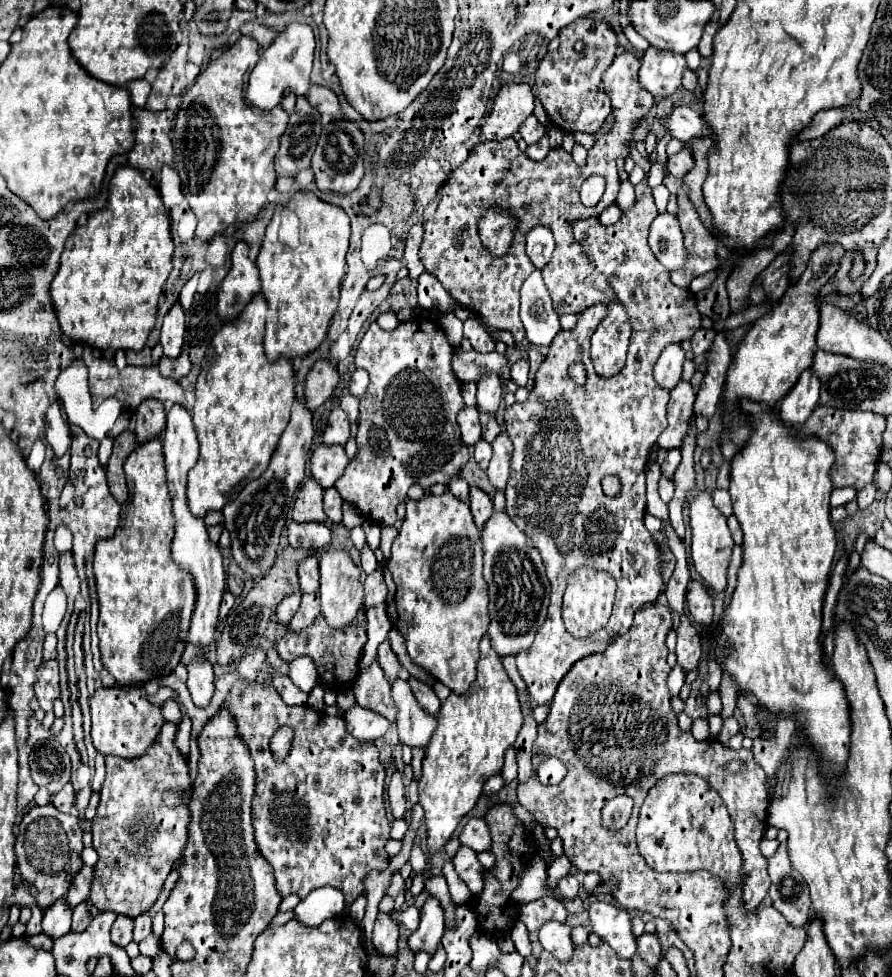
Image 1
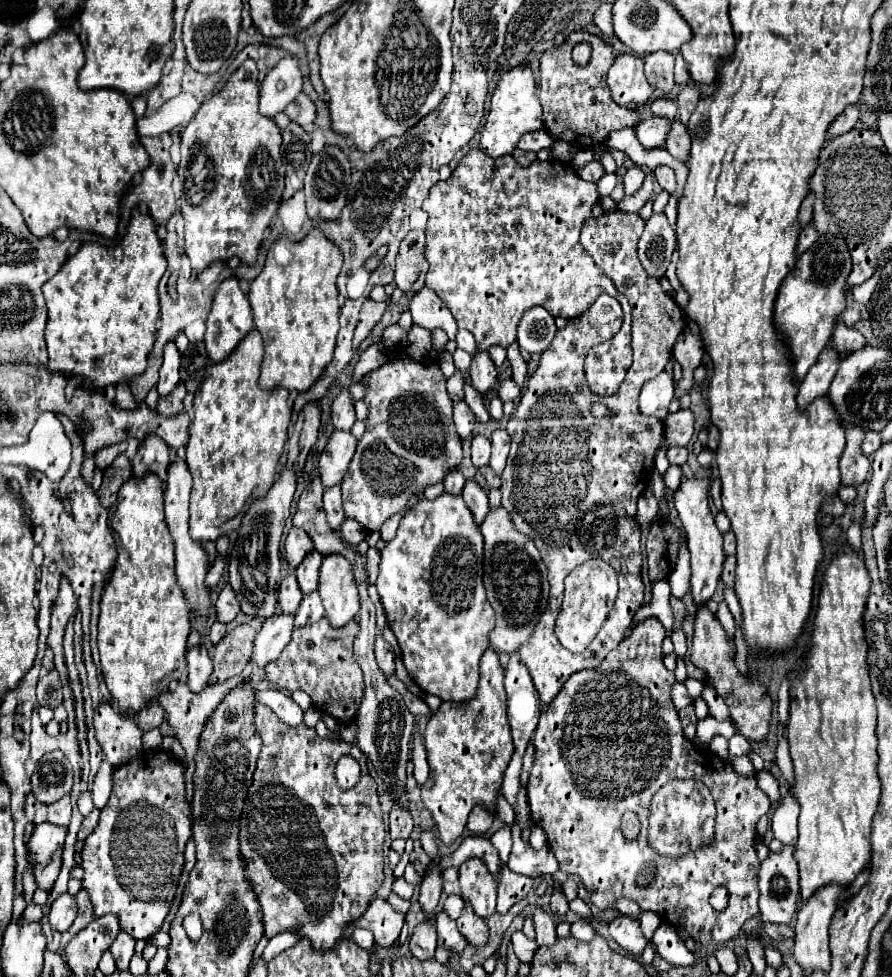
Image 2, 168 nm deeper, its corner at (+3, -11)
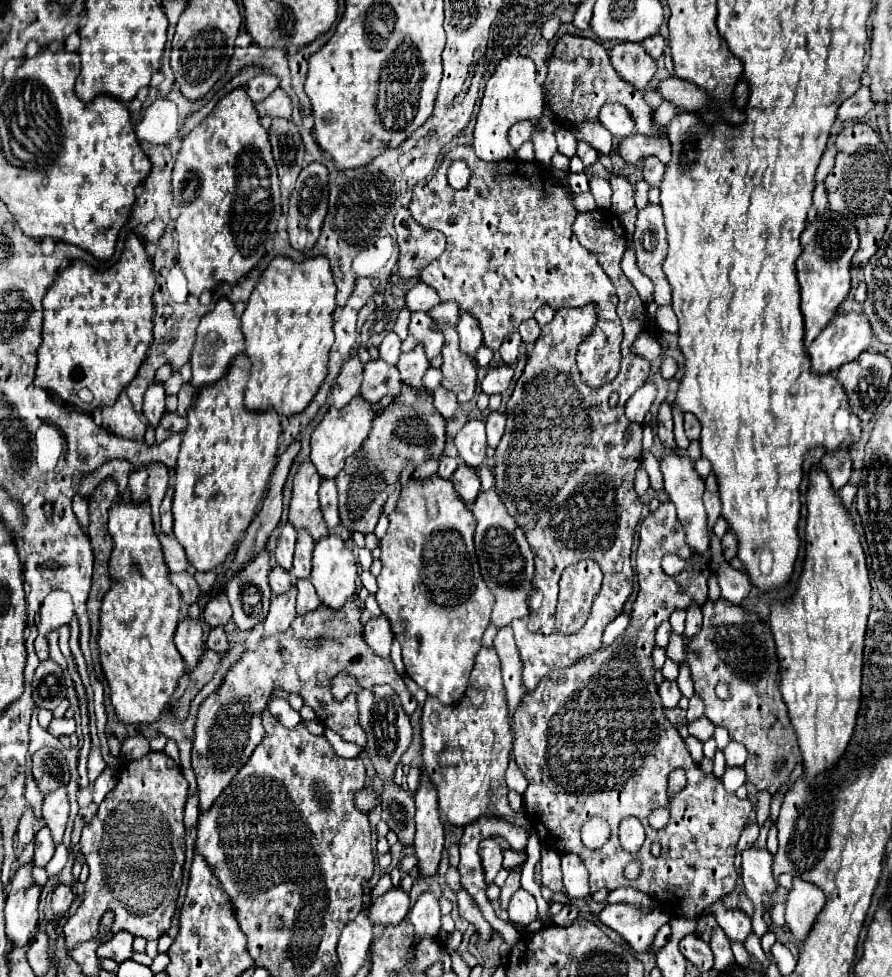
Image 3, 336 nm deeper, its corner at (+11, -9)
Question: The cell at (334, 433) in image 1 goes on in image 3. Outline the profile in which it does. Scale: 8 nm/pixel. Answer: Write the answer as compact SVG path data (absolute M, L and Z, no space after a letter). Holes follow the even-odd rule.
M353 356L343 364L341 374L331 390L333 406L335 408L347 406L351 402L351 398L357 396L357 390L361 388L361 380L363 380L363 362L359 356Z

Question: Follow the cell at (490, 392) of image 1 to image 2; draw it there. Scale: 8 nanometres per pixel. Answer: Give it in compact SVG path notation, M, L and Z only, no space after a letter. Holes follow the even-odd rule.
M477 352L477 356L473 356L469 368L469 382L483 398L487 398L489 390L493 390L493 386L497 384L497 370L495 364L489 360L487 352Z

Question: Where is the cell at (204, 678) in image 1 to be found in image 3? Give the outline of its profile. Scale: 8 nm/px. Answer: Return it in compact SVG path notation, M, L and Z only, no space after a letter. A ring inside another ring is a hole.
M185 616L175 632L175 646L179 650L179 654L183 656L187 666L197 666L205 646L203 646L203 630L201 630L201 622L193 620L189 616Z

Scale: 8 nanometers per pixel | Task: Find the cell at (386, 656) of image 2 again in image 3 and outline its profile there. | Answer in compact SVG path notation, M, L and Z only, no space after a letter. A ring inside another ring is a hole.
M381 614L377 618L369 618L365 622L365 642L371 650L375 650L381 658L389 658L393 632L389 626L389 620Z

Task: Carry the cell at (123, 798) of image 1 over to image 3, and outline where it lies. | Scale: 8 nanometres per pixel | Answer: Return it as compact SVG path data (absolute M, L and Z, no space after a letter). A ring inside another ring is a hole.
M149 752L145 758L133 760L121 768L117 786L101 802L95 818L83 828L79 848L89 866L89 878L85 882L83 904L63 926L69 950L73 950L77 942L85 942L87 938L97 938L99 944L105 944L109 938L113 938L113 934L121 930L127 930L133 936L143 936L145 940L159 940L169 930L177 906L177 896L183 884L185 800L187 800L187 782L181 774L181 768L165 752ZM105 912L113 912L113 926L109 934L101 936L99 922Z

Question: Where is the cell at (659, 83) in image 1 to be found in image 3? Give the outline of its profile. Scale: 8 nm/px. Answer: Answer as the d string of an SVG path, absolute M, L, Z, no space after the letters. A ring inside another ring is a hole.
M653 34L653 38L647 38L643 42L643 48L651 54L653 60L659 60L663 56L663 50L665 50L665 40L661 34Z

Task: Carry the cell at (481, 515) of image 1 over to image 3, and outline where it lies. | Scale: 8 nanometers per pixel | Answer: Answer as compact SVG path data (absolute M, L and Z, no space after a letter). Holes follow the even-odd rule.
M461 462L451 480L455 484L455 490L463 498L463 502L465 504L473 504L473 500L479 494L479 476L477 476L475 468L471 468L471 466L467 466L467 464Z

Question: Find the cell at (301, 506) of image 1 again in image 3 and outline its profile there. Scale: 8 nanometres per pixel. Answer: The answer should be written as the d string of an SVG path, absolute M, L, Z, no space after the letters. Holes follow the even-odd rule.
M305 460L301 462L295 478L293 478L293 494L289 502L289 524L297 530L309 530L315 540L327 534L327 526L319 506L319 486L321 476L315 466Z

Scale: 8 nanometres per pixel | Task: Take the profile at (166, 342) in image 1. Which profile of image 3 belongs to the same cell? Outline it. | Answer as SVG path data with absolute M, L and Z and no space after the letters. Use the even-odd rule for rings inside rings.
M151 384L145 392L143 416L153 430L159 426L163 412L165 412L165 386L163 384Z

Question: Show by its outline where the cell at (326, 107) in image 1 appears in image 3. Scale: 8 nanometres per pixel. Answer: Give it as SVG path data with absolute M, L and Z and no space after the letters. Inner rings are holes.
M277 88L273 94L269 94L269 98L261 100L261 104L257 102L255 108L257 108L257 114L261 118L263 116L291 118L291 100L289 100L289 96L281 88Z

